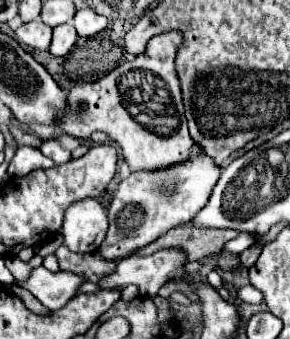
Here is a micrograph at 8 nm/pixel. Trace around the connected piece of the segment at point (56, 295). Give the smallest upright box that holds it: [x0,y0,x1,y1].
[16,267,84,311]

